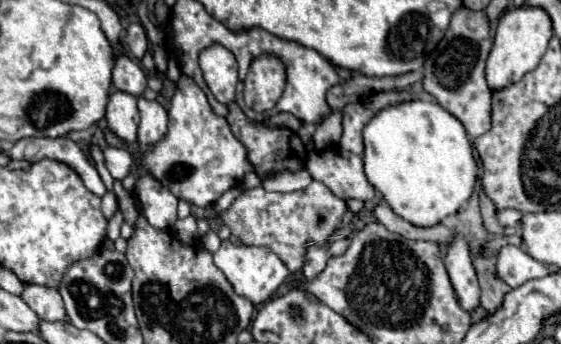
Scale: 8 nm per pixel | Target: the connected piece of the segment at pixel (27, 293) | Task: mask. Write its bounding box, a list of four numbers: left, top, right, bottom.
[21,284,67,322]

